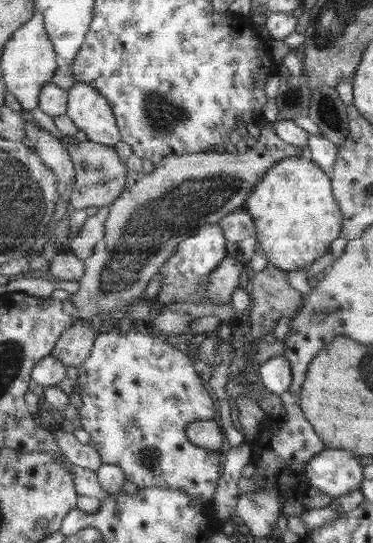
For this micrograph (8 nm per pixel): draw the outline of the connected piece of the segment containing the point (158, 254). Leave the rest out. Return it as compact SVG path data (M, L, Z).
M262 120L259 125L260 139L244 154L219 154L212 150L209 153L174 155L154 167L148 175L127 168L127 184L119 198L110 206L105 223L105 236L95 246L93 256L85 259L86 271L79 282L79 289L69 296L79 309L82 320L97 323L104 316L121 315L123 310L131 305L133 298L142 297L151 278L178 252L178 247L184 239L193 234L199 226L215 224L237 208L245 207L251 190L257 187L275 164L283 159L304 156L299 152L299 148L276 138L272 124Z

